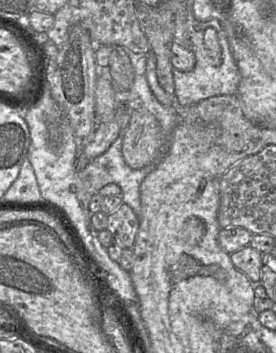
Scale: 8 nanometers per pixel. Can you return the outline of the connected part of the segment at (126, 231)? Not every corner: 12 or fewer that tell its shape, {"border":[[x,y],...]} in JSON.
{"border":[[122,203],[108,216],[106,228],[114,244],[132,248],[139,220]]}

